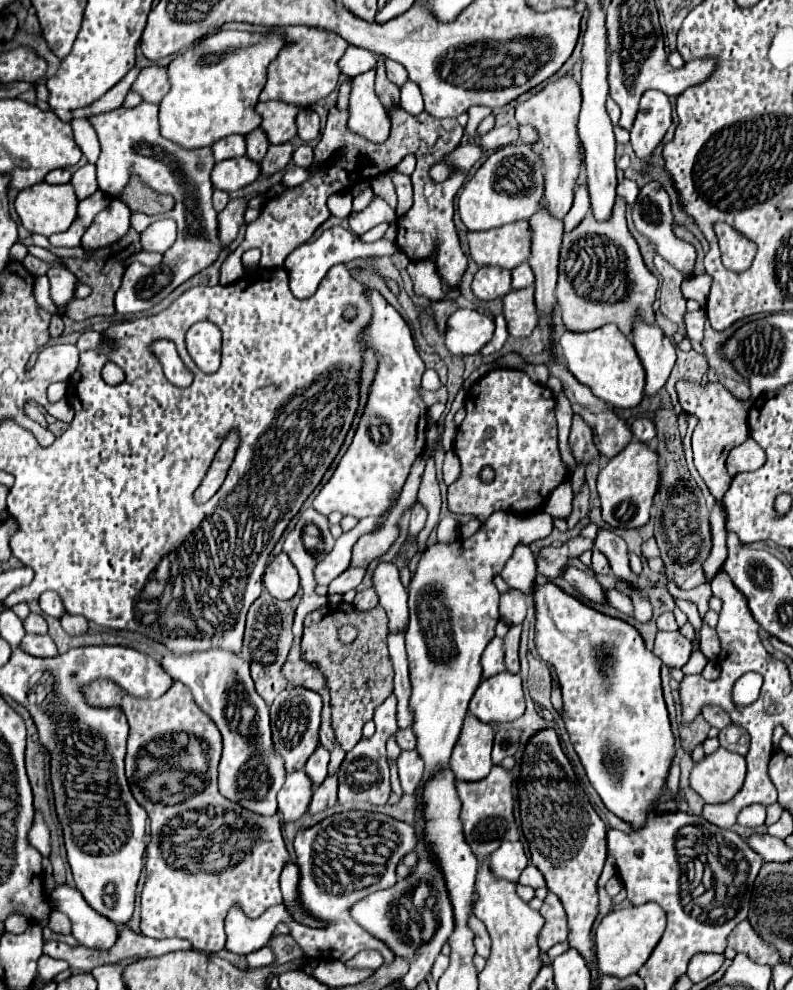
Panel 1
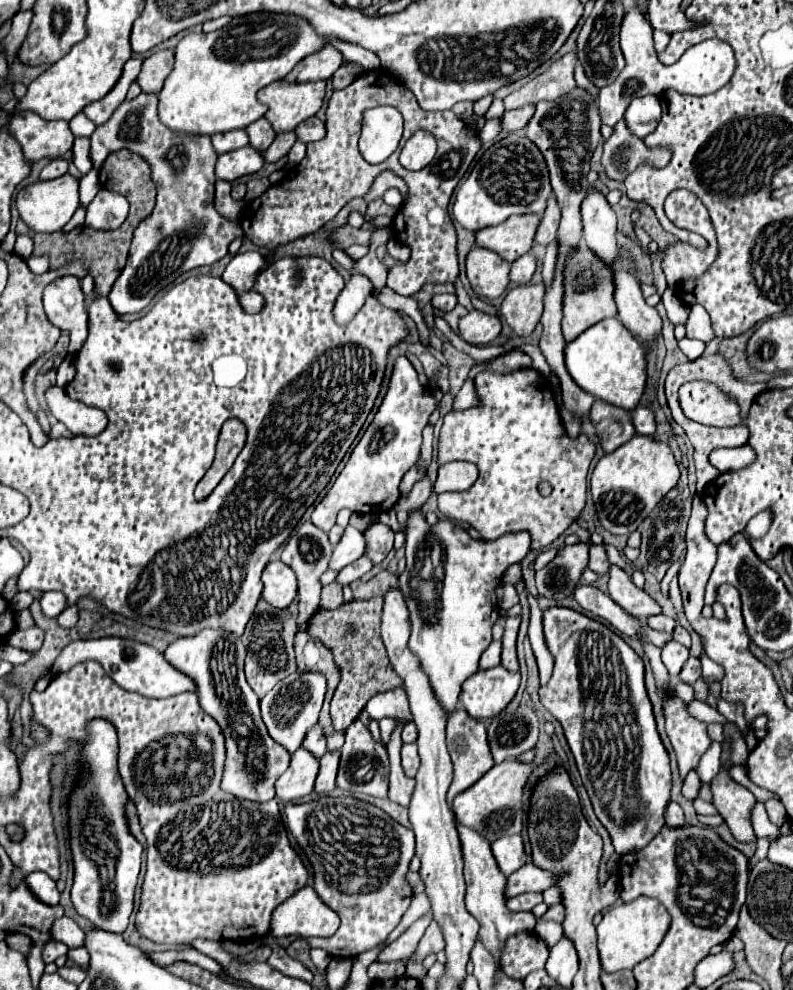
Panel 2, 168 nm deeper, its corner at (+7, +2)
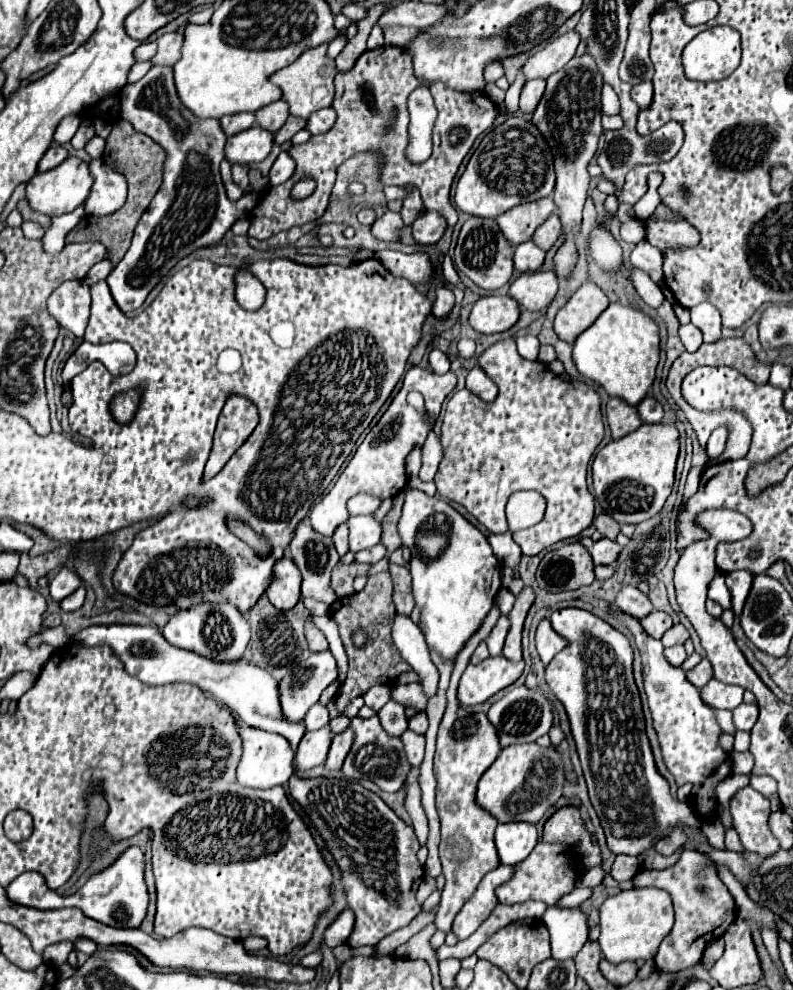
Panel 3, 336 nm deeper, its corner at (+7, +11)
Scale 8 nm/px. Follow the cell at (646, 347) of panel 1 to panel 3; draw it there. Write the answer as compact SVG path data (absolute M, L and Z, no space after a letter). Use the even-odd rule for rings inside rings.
M597 224L595 230L591 232L591 256L595 258L595 262L611 272L617 272L623 268L623 256L621 256L621 246L613 240L611 232L607 230L607 226Z

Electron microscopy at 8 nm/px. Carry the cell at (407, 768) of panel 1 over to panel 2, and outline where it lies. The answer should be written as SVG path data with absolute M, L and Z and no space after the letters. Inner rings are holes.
M403 745L401 749L401 761L403 761L403 771L407 777L415 777L417 767L419 767L419 755L417 755L417 745Z

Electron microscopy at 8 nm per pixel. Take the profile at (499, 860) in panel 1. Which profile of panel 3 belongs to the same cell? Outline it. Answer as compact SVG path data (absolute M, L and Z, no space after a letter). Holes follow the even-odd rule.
M529 822L499 824L495 830L495 846L499 852L499 860L505 866L515 866L525 860L537 842L537 828Z

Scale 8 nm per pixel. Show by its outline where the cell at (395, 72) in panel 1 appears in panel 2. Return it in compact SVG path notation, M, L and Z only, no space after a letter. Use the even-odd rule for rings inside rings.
M253 13L235 17L227 27L213 33L185 35L175 47L175 67L159 93L159 119L167 123L171 131L191 135L245 129L267 111L267 107L257 101L257 91L283 79L295 63L319 51L327 41L333 43L347 61L359 63L363 69L381 67L373 51L321 37L305 19L293 15Z

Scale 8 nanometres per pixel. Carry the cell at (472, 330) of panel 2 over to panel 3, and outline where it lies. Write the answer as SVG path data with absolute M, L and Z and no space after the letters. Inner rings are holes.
M511 296L479 298L471 310L469 324L481 334L497 334L509 330L521 316L519 304Z

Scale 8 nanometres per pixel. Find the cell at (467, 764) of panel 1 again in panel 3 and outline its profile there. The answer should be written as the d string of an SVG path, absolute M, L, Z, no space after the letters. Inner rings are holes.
M493 605L489 614L479 630L463 646L463 652L459 652L459 658L455 658L451 684L447 690L447 710L439 726L437 734L437 750L435 750L435 778L437 778L437 798L435 806L441 818L441 844L439 844L439 856L443 864L443 876L447 880L443 892L441 892L441 904L437 910L435 926L437 930L449 932L455 914L461 910L461 906L473 896L477 884L481 878L495 870L499 866L497 850L493 844L493 832L497 828L497 818L487 814L479 804L475 804L475 790L477 782L483 776L483 772L495 762L497 754L501 752L499 736L495 734L495 728L487 720L485 712L469 712L465 710L457 700L457 682L469 664L475 648L489 636L501 613L497 605Z

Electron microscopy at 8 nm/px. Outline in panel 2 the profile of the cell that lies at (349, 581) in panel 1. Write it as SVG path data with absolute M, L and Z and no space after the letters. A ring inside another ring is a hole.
M359 557L355 563L351 563L351 565L347 565L347 567L343 567L343 569L339 571L337 583L345 587L345 585L361 579L367 571L371 571L371 567L373 567L373 563L371 563L367 557Z

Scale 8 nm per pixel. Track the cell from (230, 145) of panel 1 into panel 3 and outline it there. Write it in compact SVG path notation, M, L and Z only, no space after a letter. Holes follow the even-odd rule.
M243 112L243 114L231 114L221 118L221 128L225 130L227 136L233 136L237 132L243 132L255 124L255 114Z

